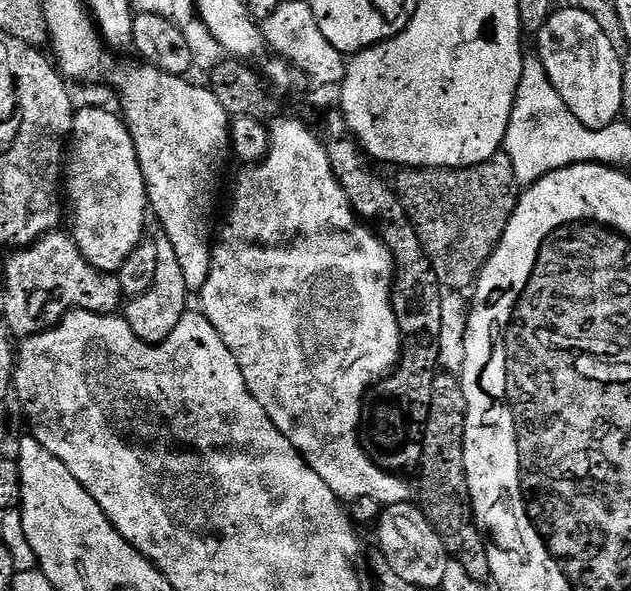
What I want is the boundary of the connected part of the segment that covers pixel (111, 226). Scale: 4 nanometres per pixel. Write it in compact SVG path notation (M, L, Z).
M80 109L75 113L75 122L69 138L69 152L65 157L65 197L69 202L69 221L71 217L72 229L70 232L81 255L85 255L88 263L102 273L118 274L122 264L139 246L139 242L144 240L143 224L146 223L147 217L149 221L147 184L131 133L127 130L127 122L120 114L95 109Z

